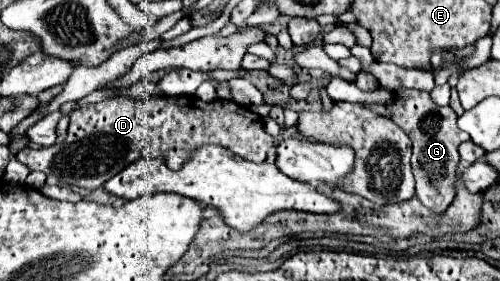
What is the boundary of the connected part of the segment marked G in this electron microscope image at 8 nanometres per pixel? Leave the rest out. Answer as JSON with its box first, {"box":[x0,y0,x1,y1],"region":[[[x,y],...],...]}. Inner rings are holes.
{"box":[389,89,469,211],"region":[[[399,89],[401,101],[389,105],[391,119],[409,135],[413,141],[413,175],[417,183],[417,197],[431,211],[445,211],[455,197],[455,179],[459,153],[457,147],[469,139],[465,131],[457,127],[457,113],[451,107],[439,107],[431,101],[429,93],[417,89]]]}

